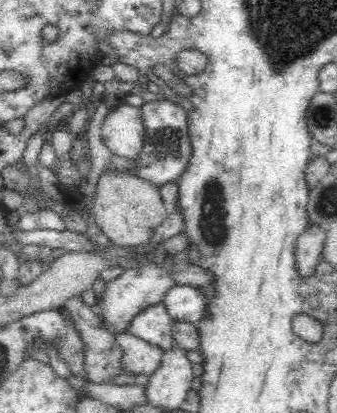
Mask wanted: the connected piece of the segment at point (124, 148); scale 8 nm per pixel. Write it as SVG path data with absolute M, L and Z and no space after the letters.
M121 103L109 110L103 120L101 136L113 155L137 159L145 138L141 109L129 103Z

